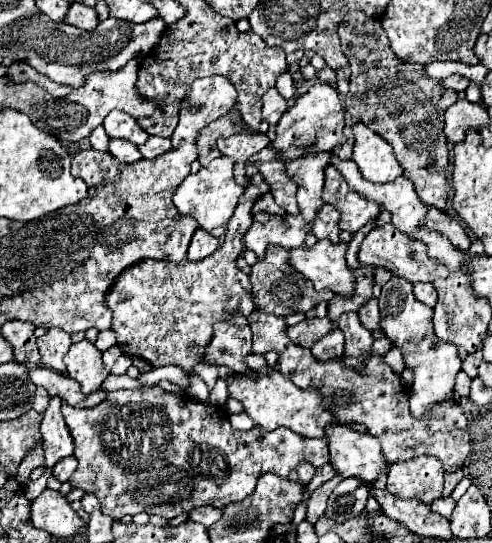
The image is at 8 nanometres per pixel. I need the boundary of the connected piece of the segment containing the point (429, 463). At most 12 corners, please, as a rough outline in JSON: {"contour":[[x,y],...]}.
{"contour":[[442,461],[390,465],[388,491],[430,505],[444,487]]}

